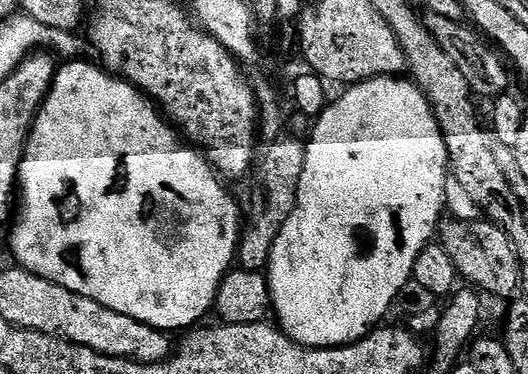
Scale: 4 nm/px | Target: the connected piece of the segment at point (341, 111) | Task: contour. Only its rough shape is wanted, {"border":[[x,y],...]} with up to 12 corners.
{"border":[[405,77],[313,123],[271,249],[300,347],[382,322],[434,242],[445,134]]}

